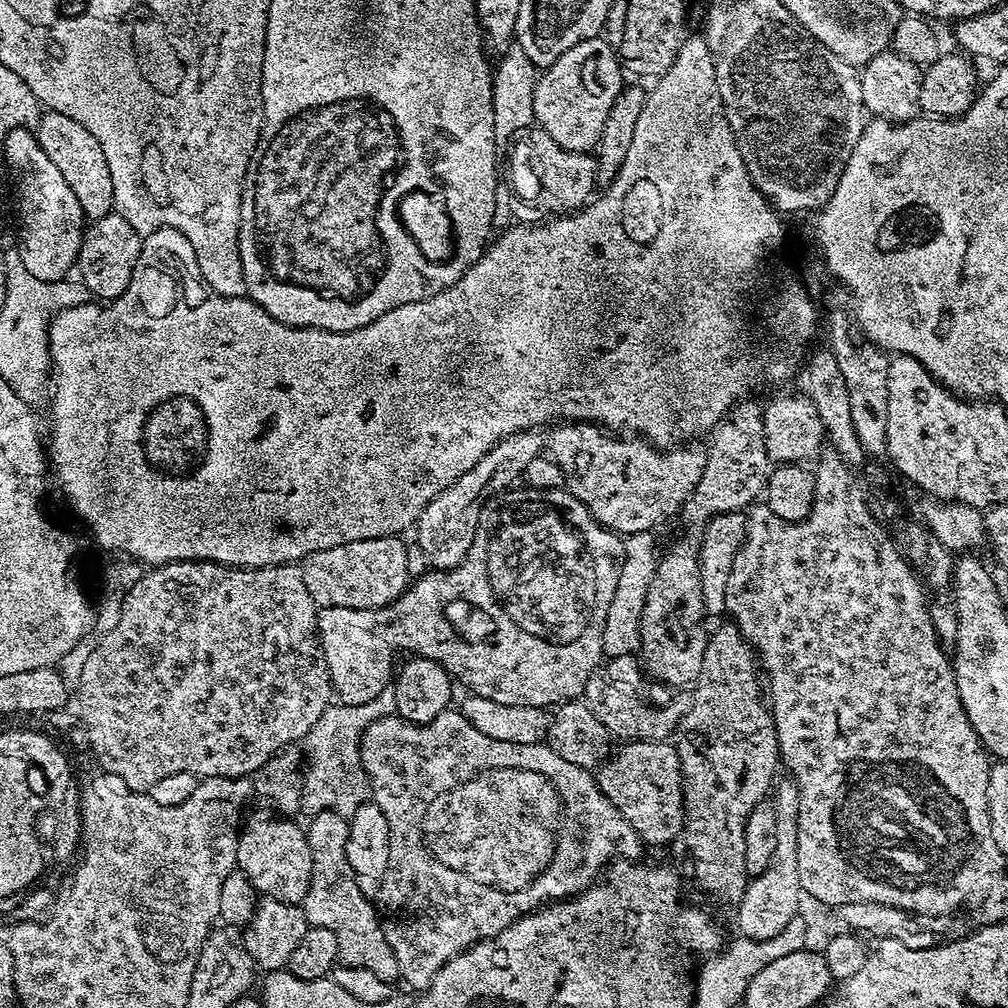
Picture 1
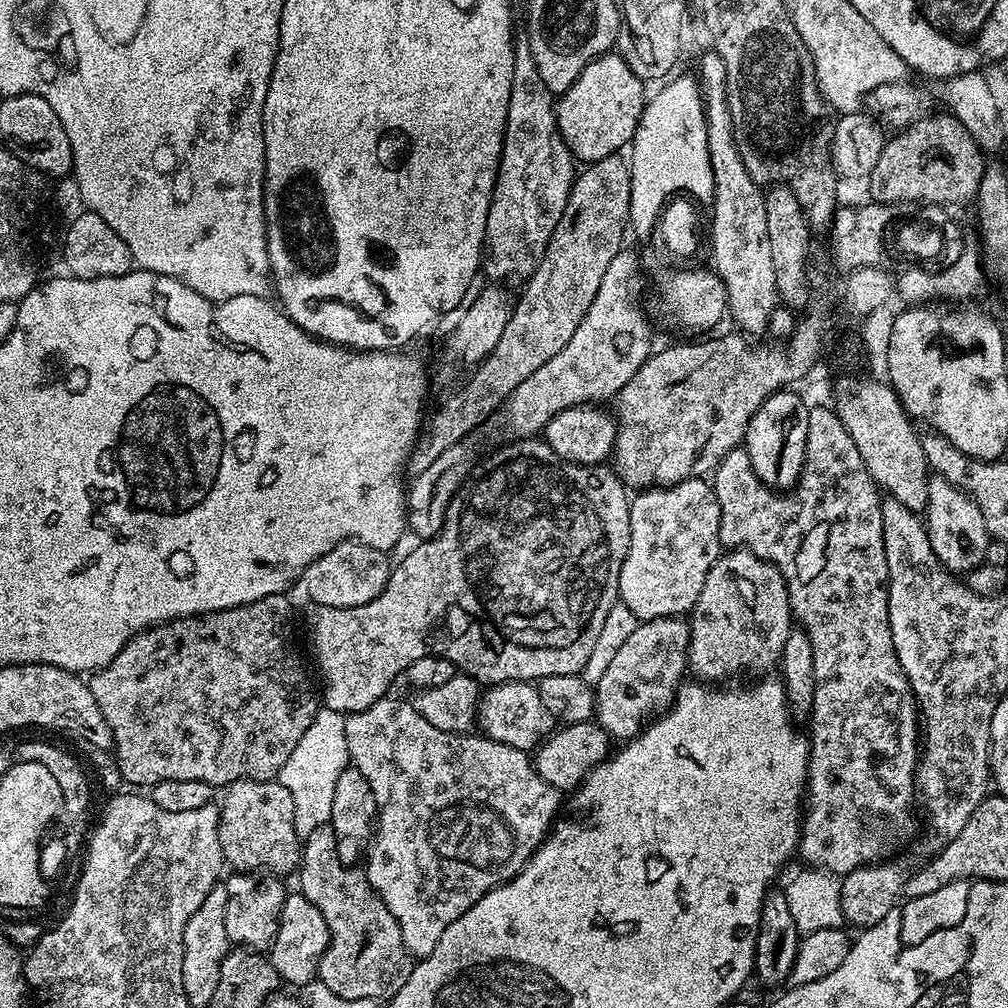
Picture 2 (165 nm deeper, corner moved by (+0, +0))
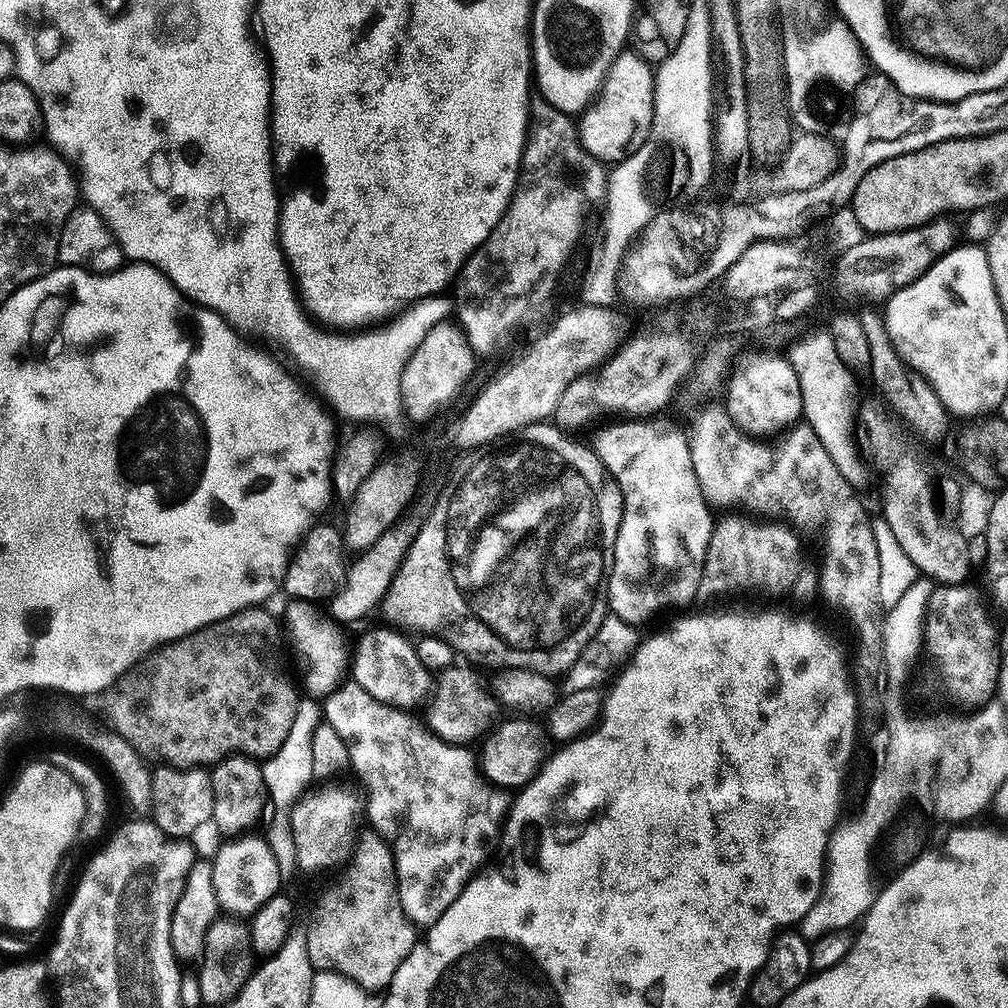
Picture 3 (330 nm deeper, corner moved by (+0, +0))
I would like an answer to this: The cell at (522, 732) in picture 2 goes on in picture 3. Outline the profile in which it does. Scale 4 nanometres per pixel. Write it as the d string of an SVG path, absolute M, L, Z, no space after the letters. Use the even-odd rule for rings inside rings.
M453 666L437 673L434 685L427 699L425 725L436 736L449 744L461 746L470 741L481 739L493 725L493 718L498 711L496 699L484 687L482 688L477 676L468 668Z

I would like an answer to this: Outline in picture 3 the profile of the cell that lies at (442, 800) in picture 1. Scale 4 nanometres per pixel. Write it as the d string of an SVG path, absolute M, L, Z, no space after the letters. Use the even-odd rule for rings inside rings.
M355 682L341 683L322 700L323 723L334 726L334 730L338 730L338 738L342 738L348 746L348 763L351 769L354 768L357 774L362 776L363 780L368 784L368 794L366 792L367 823L372 823L369 825L391 843L392 857L396 863L396 885L402 902L402 910L412 919L413 924L427 926L433 924L438 918L442 918L442 914L446 914L450 902L457 900L461 890L468 885L468 881L485 867L486 861L489 859L488 843L491 840L493 843L500 835L504 817L508 815L510 796L505 789L497 788L495 784L490 784L481 778L475 763L470 762L467 747L459 744L449 744L431 732L419 719L416 721L410 715L412 714L405 709L395 708L386 702L378 702L376 695L366 694L366 690L362 690L362 686L358 686Z

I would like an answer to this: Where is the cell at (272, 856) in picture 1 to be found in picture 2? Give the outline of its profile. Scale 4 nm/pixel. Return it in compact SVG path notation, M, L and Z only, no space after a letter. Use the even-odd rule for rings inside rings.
M279 779L274 780L235 780L233 784L227 785L223 789L224 801L219 801L218 807L220 809L220 825L218 826L218 838L222 842L222 854L225 861L229 865L232 864L237 873L240 874L280 874L276 872L292 872L297 871L300 854L302 851L302 838L296 833L294 826L294 798L290 798L290 790L286 790L286 786L280 784Z

